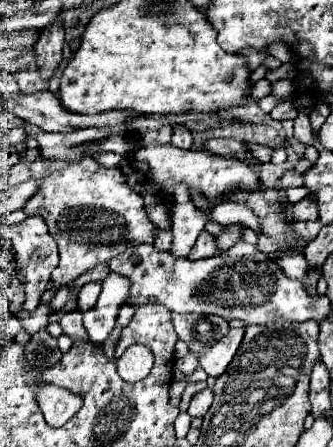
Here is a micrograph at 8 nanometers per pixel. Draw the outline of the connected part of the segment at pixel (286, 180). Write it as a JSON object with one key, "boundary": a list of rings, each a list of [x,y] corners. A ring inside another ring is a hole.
{"boundary":[[[294,169],[286,171],[282,177],[280,177],[280,189],[286,191],[288,187],[300,187],[302,185],[302,175],[296,173]]]}

